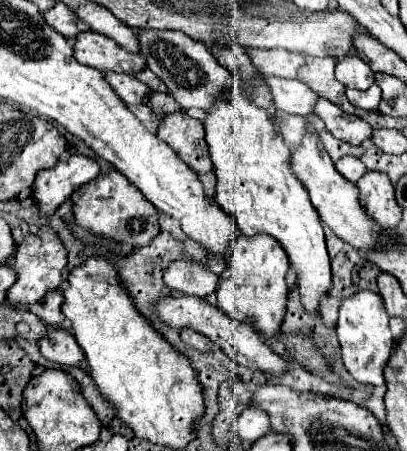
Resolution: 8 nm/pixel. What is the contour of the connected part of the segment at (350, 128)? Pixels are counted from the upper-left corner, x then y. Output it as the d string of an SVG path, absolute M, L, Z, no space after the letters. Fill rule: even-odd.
M318 98L316 114L324 120L326 130L332 136L348 142L350 146L360 146L360 144L372 140L372 126L366 120L360 120L358 116L346 114L336 104L332 104L324 98Z

